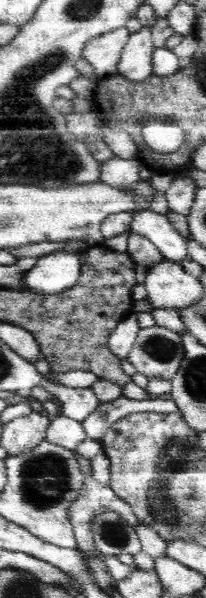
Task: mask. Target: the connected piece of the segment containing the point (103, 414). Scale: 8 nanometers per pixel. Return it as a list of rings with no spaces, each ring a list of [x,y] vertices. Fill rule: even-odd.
[[[120,397],[108,403],[100,402],[98,409],[86,417],[83,427],[87,438],[99,440],[106,435],[110,427],[120,421],[122,417],[128,417],[132,413],[175,413],[179,412],[179,407],[172,399],[144,399],[144,401],[136,401],[136,399],[126,399]]]

